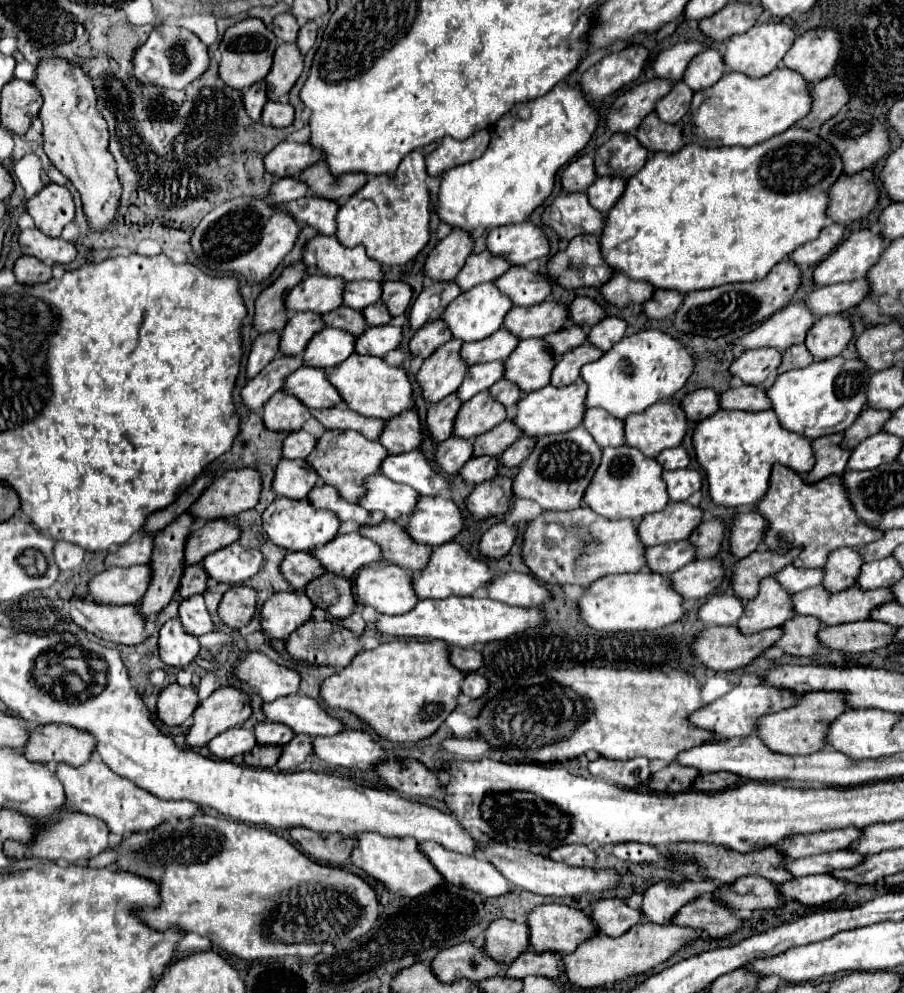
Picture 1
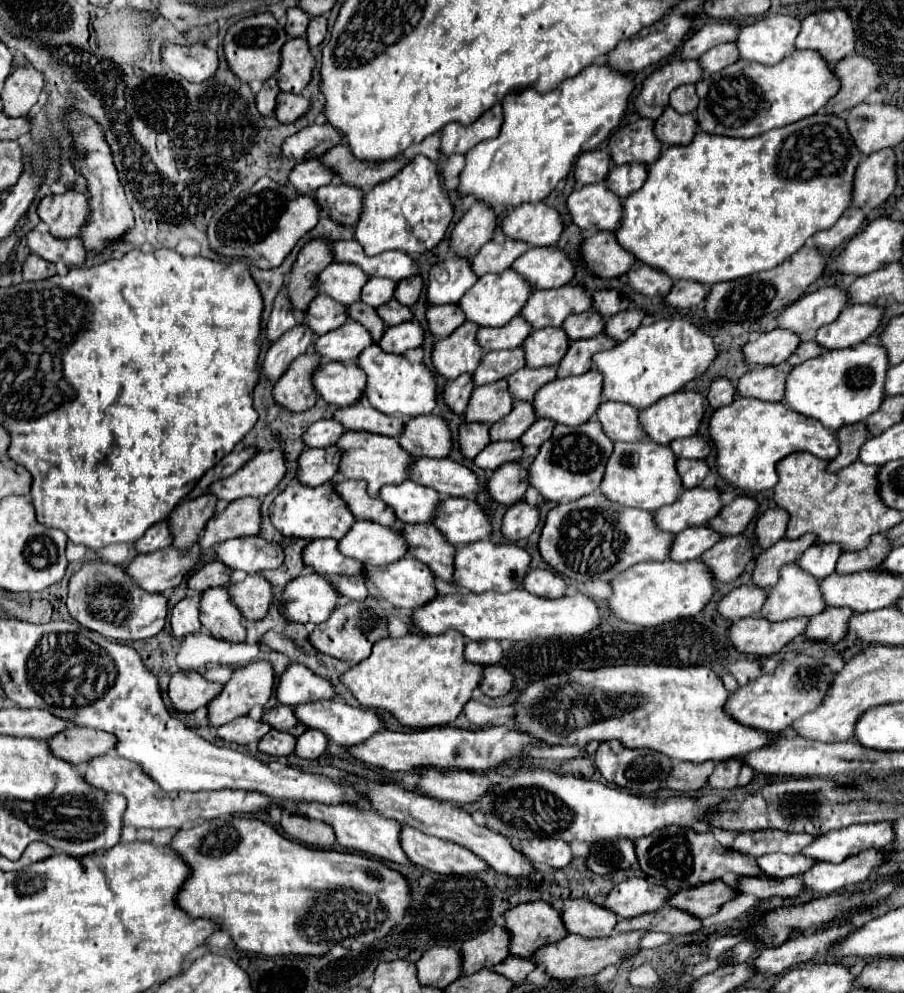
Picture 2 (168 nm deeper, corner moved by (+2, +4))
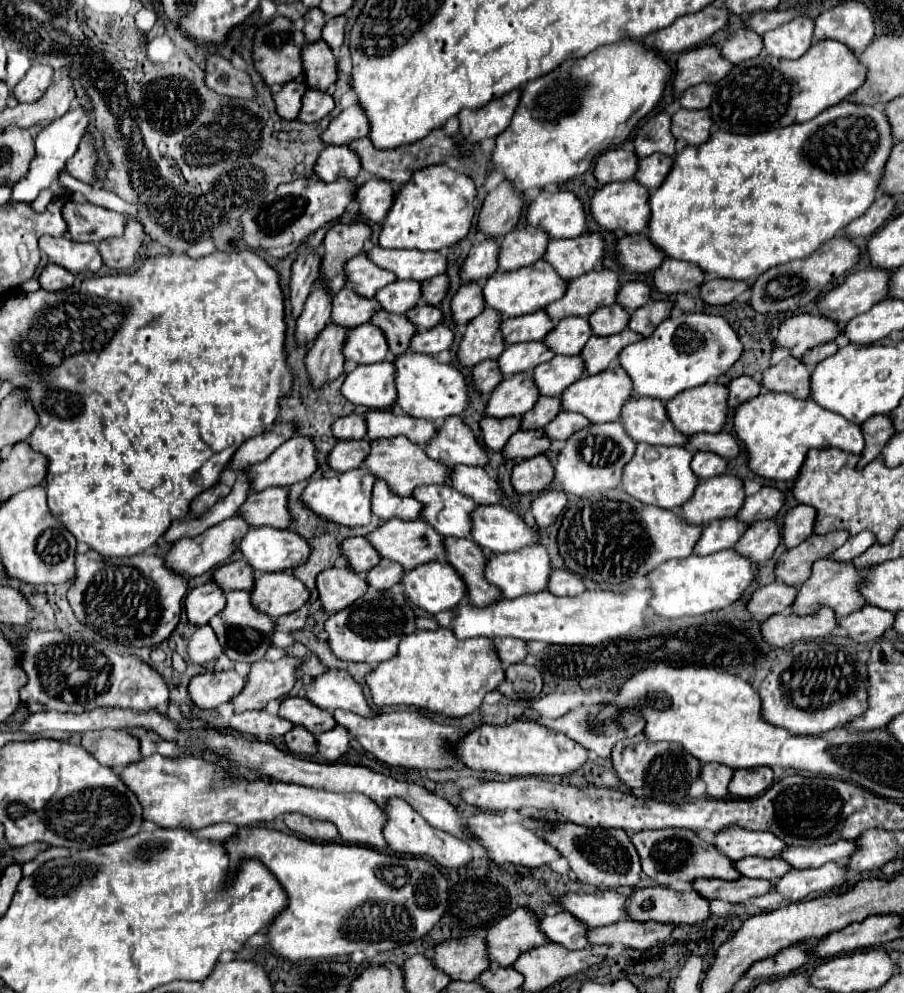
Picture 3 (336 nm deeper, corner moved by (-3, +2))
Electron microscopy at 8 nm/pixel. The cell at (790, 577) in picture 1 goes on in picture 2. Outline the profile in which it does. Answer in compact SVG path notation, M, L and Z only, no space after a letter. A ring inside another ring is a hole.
M815 544L797 560L797 564L805 572L823 580L825 576L835 572L835 564L837 564L837 558L841 556L841 552L843 552L843 548L839 544Z

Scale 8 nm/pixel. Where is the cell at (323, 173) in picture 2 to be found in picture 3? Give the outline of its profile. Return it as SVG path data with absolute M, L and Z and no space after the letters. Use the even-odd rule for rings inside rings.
M326 146L314 164L314 174L322 182L334 182L340 178L354 180L358 172L358 156L350 152L348 146Z

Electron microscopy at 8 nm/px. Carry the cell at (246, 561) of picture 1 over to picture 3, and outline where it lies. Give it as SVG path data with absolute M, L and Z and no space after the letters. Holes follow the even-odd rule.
M252 528L242 538L240 552L256 572L284 572L306 562L310 546L290 530Z

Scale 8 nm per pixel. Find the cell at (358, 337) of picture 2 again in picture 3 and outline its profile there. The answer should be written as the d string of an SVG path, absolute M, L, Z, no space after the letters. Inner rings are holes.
M366 322L358 328L348 330L342 352L346 360L352 360L356 364L374 364L386 358L388 346L384 334L374 324Z

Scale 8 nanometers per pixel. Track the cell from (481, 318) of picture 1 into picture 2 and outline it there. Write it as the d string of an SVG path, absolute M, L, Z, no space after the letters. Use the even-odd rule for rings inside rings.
M509 268L501 274L481 276L477 284L459 300L459 306L465 312L467 320L477 322L479 326L505 326L511 318L515 318L521 312L531 292L533 292L533 284L529 284L523 276L519 276L519 272L513 272Z

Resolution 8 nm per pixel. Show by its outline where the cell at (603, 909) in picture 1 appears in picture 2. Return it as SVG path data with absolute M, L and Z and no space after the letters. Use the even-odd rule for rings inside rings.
M587 898L563 900L561 920L569 934L579 934L583 938L605 938L613 934L617 916L607 912L607 908L597 906Z

